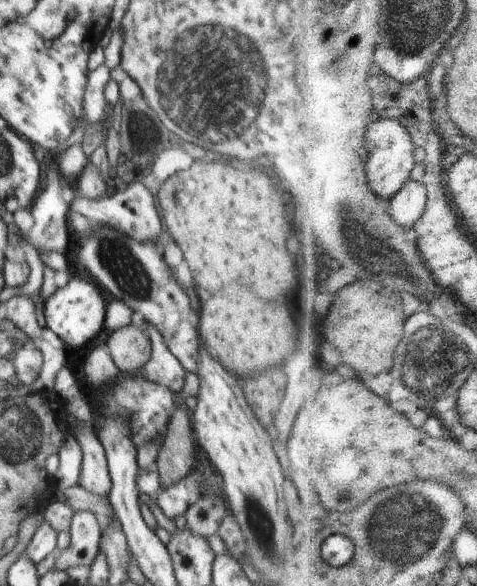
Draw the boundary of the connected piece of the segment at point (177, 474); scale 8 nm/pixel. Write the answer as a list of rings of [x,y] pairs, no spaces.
[[[178,400],[154,465],[161,480],[161,491],[179,483],[195,468],[195,435],[189,422],[190,411]]]

